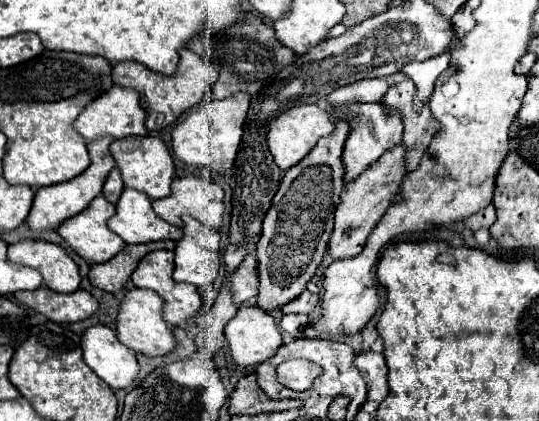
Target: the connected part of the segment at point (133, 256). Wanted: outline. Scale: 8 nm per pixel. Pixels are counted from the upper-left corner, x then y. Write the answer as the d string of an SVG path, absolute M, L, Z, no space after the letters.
M157 241L157 243L145 243L145 245L125 245L121 253L117 253L111 261L97 263L89 271L89 279L95 287L105 289L109 293L119 295L125 289L125 283L131 279L131 273L137 269L139 261L157 249L173 251L173 241Z

